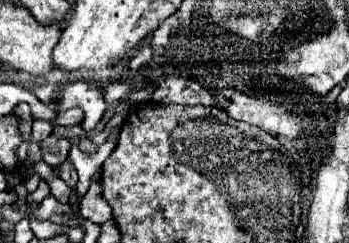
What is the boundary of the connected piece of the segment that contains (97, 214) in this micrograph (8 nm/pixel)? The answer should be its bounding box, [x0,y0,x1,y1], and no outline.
[82,170,112,224]

